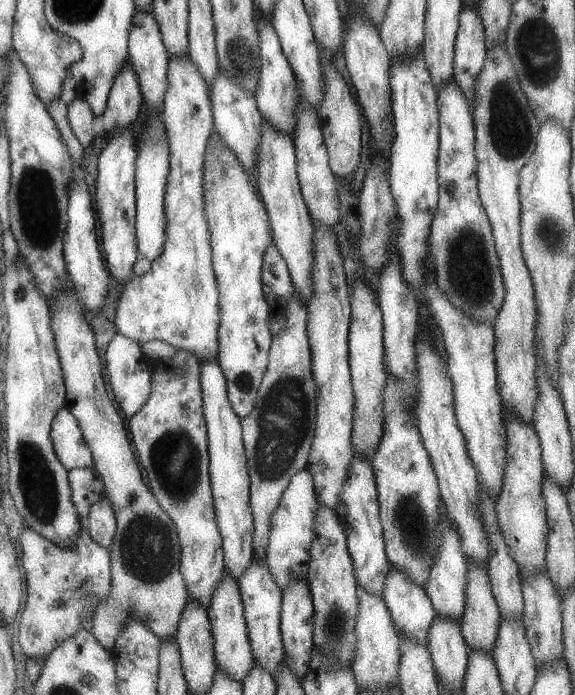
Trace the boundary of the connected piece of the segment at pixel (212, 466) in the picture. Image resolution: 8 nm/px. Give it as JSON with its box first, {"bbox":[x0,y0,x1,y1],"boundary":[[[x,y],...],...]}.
{"bbox":[199,359,254,580],"boundary":[[[215,359],[200,362],[199,382],[206,426],[208,473],[216,525],[222,536],[224,568],[225,572],[238,580],[254,556],[252,549],[254,524],[248,499],[250,478],[242,445],[242,428],[240,418],[229,404],[226,395],[226,380]]]}

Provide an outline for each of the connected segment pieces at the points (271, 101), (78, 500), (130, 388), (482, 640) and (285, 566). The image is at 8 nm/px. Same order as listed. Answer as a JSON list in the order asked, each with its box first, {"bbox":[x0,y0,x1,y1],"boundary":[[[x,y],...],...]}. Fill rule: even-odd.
[{"bbox":[252,4,299,136],"boundary":[[[252,4],[254,12],[254,23],[258,32],[258,50],[260,58],[260,67],[256,76],[256,87],[254,90],[254,99],[257,110],[261,113],[262,118],[270,123],[280,133],[290,136],[294,133],[294,112],[298,105],[299,94],[296,86],[296,80],[292,73],[288,60],[283,54],[276,30],[272,27],[271,22],[267,23],[258,16],[258,9]]]},{"bbox":[66,468,104,520],"boundary":[[[76,468],[66,474],[70,486],[70,499],[84,520],[90,511],[90,506],[104,496],[104,484],[94,469]]]},{"bbox":[105,332,151,417],"boundary":[[[116,332],[109,341],[105,352],[105,372],[107,372],[107,382],[113,392],[115,405],[125,416],[129,417],[133,416],[140,406],[143,406],[150,393],[151,371],[139,347],[140,345],[135,341]]]},{"bbox":[460,560,501,652],"boundary":[[[467,560],[465,575],[465,604],[460,616],[460,631],[469,650],[491,652],[494,647],[501,616],[495,599],[491,594],[489,579],[485,566],[479,567],[473,561]]]},{"bbox":[264,468,318,590],"boundary":[[[303,468],[289,479],[279,497],[278,505],[272,510],[264,561],[280,590],[306,578],[310,559],[309,546],[314,537],[312,520],[318,504],[312,476],[307,468]]]}]

